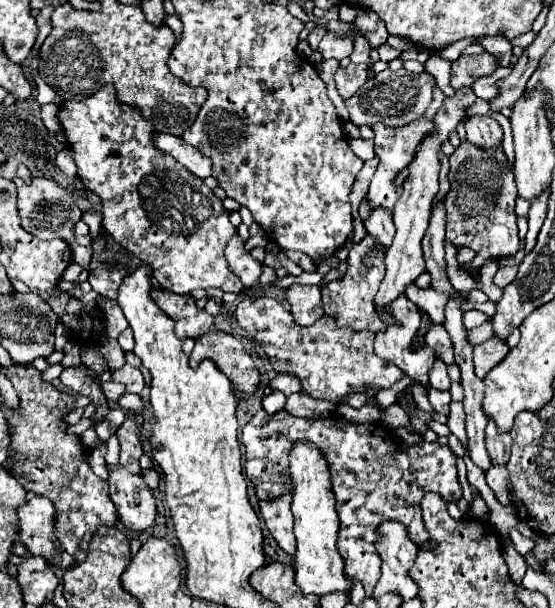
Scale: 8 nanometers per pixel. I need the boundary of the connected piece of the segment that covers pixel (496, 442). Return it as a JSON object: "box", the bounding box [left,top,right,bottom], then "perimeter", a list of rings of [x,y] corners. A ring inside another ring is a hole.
{"box":[485,424,511,466],"perimeter":[[[487,424],[485,444],[487,444],[491,464],[505,466],[509,460],[509,454],[511,454],[511,436],[509,434],[499,436],[499,432],[495,432],[495,424]]]}

